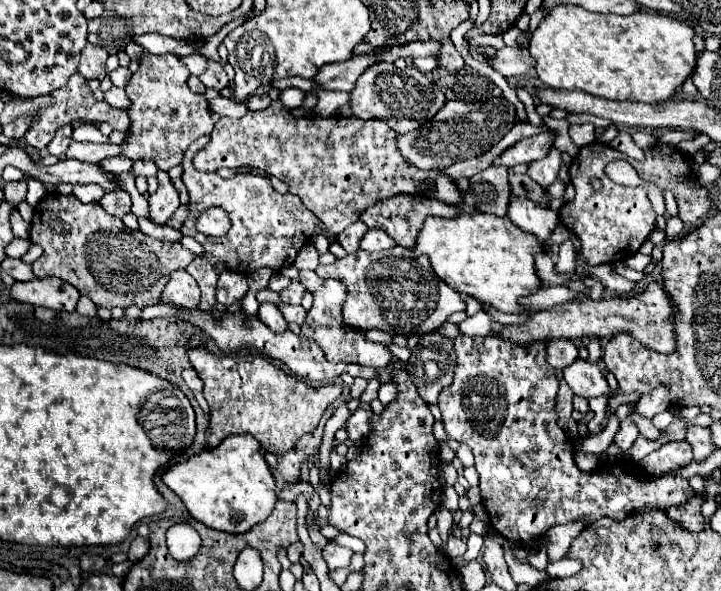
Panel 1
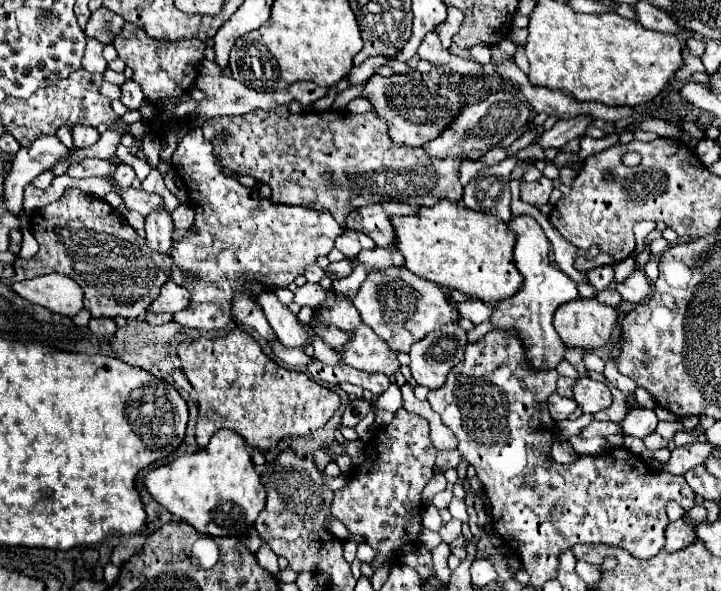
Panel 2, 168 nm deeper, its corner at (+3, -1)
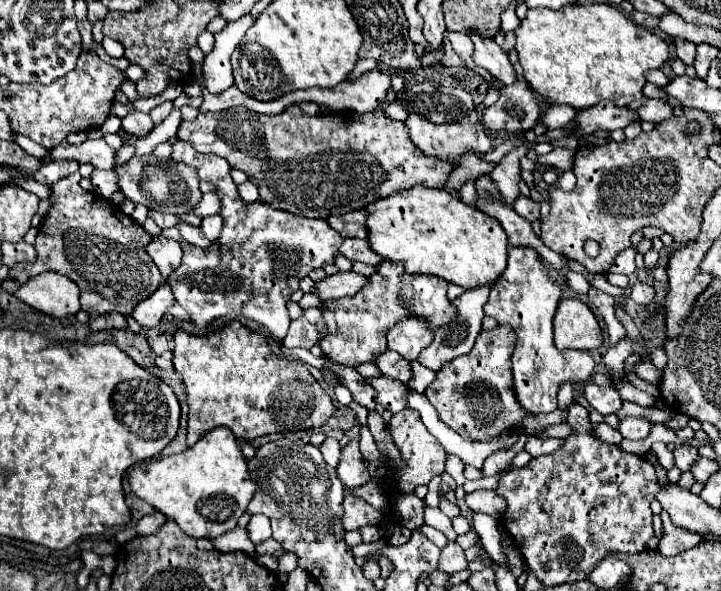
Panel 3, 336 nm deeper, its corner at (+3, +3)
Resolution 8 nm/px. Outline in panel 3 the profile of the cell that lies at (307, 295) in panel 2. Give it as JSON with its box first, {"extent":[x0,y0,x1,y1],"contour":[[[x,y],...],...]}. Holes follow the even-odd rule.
{"extent":[316,271,368,301],"contour":[[[354,271],[336,273],[336,275],[328,275],[320,283],[316,283],[316,293],[322,301],[340,299],[346,295],[356,295],[356,291],[360,291],[360,287],[364,287],[366,281],[368,281],[368,277],[354,273]]]}

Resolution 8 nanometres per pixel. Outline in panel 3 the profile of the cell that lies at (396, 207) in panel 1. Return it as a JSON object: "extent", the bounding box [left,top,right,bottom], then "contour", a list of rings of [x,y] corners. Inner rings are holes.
{"extent":[326,211,368,239],"contour":[[[350,211],[344,215],[330,215],[326,219],[332,229],[340,231],[342,237],[356,237],[356,239],[368,239],[366,231],[366,211]]]}

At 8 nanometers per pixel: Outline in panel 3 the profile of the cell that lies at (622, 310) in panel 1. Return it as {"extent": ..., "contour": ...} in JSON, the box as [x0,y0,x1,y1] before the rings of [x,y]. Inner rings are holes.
{"extent":[554,299,600,351],"contour":[[[580,299],[560,301],[554,315],[554,345],[558,349],[590,351],[600,343],[600,325],[588,305]]]}

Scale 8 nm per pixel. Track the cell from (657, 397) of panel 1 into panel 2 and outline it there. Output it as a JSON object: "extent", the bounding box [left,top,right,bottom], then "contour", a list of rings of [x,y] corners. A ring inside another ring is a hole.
{"extent":[622,409,658,437],"contour":[[[630,409],[622,419],[622,431],[634,437],[646,437],[658,425],[658,417],[654,409]]]}

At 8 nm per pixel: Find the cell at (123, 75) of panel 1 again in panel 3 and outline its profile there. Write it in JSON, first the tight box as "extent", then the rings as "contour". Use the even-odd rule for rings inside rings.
{"extent":[122,111,154,137],"contour":[[[134,111],[134,113],[130,113],[128,117],[124,117],[122,119],[122,129],[128,133],[128,135],[134,135],[134,137],[146,137],[150,131],[152,131],[152,127],[154,127],[154,123],[152,123],[152,119],[150,119],[150,115],[148,113],[138,113],[138,111]]]}

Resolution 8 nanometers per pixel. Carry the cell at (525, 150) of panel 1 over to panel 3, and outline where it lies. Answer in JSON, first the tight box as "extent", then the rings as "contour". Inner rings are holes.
{"extent":[576,103,640,133],"contour":[[[598,103],[596,107],[578,111],[576,115],[578,133],[594,133],[596,129],[624,129],[634,121],[640,121],[638,113],[628,107],[616,107],[616,103]]]}

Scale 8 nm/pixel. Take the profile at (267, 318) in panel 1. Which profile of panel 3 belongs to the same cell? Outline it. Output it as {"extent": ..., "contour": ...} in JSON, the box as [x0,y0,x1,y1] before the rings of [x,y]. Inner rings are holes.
{"extent":[284,317,320,349],"contour":[[[304,317],[298,321],[292,321],[288,335],[284,337],[284,347],[294,349],[294,347],[304,347],[304,349],[312,349],[314,345],[318,345],[320,335],[316,331],[314,325],[310,325]]]}

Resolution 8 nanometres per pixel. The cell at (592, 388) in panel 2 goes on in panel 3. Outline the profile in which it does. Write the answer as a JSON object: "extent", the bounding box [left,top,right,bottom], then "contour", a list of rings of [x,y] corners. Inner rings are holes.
{"extent":[584,383,622,415],"contour":[[[588,383],[584,389],[584,397],[590,403],[592,409],[596,409],[602,415],[610,415],[616,413],[622,405],[620,393],[616,389],[612,389],[610,385],[596,385],[596,383]]]}

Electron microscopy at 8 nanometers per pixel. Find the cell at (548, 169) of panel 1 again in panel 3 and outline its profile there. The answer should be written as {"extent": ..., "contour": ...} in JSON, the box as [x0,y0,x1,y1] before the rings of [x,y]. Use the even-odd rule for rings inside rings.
{"extent":[514,195,540,223],"contour":[[[520,195],[518,201],[514,203],[514,211],[516,211],[518,215],[522,215],[524,219],[528,219],[530,223],[534,223],[534,221],[540,219],[540,205],[534,203],[532,199],[524,197],[524,195]]]}

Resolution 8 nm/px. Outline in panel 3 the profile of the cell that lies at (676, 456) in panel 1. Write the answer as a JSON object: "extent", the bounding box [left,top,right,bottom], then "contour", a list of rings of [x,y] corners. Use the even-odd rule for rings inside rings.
{"extent":[676,445,698,471],"contour":[[[688,445],[676,447],[676,467],[680,471],[690,471],[692,463],[696,461],[696,457],[698,457],[696,447],[688,447]]]}

